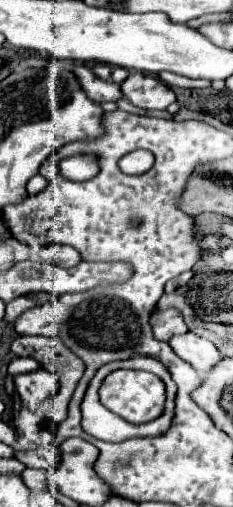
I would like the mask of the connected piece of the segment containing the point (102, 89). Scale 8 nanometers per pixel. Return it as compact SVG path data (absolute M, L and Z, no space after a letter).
M80 64L72 68L78 74L78 80L82 82L82 88L86 88L88 98L92 98L94 102L116 102L116 98L122 96L120 86L110 82L110 80L100 80L90 66Z

